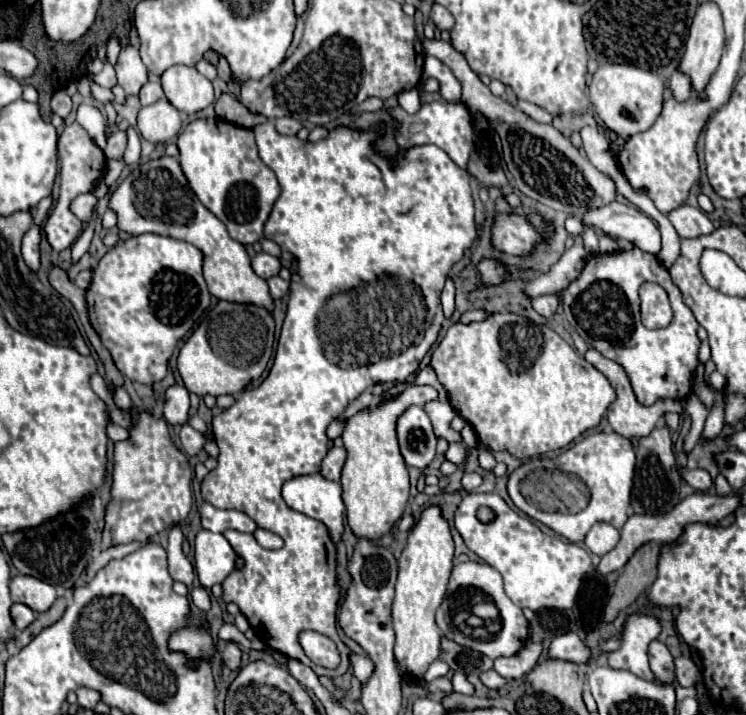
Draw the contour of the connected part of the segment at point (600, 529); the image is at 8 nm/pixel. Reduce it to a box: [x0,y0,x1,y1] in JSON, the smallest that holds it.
[584,523,620,555]

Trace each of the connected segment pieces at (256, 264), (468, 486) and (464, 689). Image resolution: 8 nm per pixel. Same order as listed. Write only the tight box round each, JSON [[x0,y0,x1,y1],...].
[[252,253,280,279],[461,472,483,492],[452,673,474,695]]

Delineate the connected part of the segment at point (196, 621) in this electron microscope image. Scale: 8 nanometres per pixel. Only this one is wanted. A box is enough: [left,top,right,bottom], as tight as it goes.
[168,611,218,669]

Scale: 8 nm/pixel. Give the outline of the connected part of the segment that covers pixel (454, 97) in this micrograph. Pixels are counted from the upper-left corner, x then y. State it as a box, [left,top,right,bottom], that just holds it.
[440,85,460,103]

